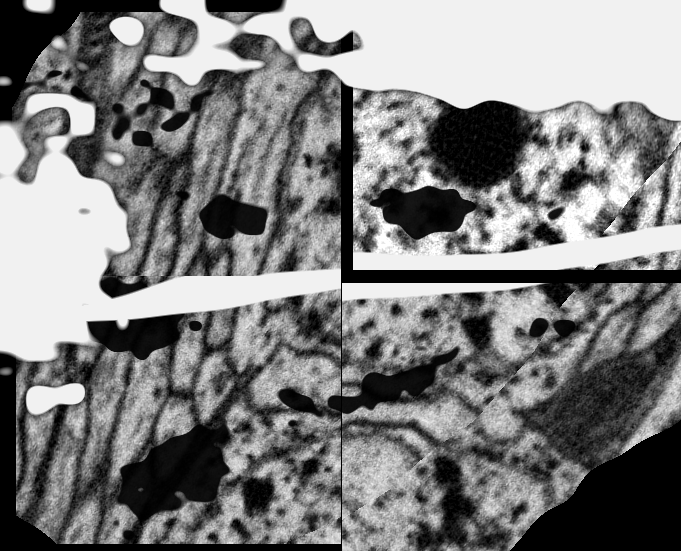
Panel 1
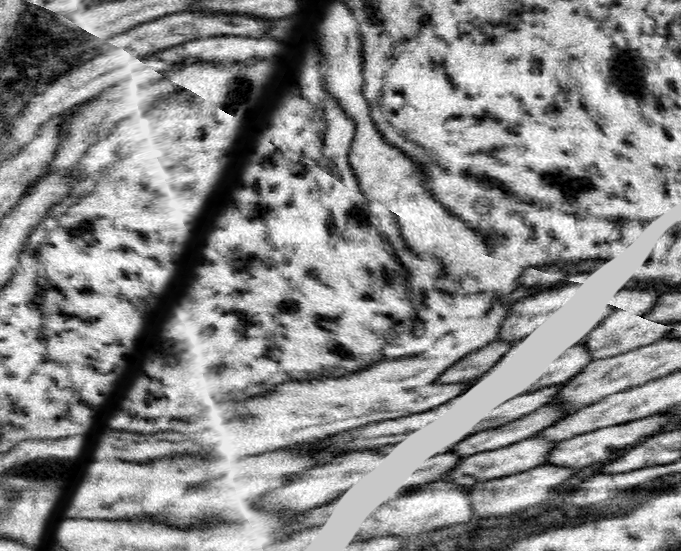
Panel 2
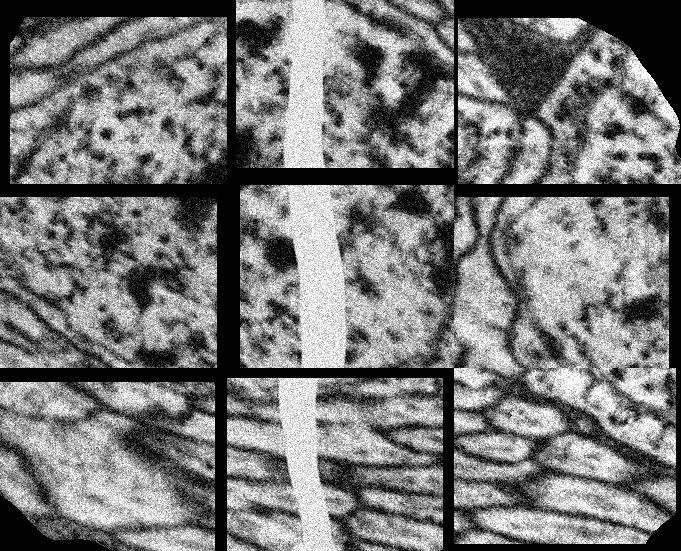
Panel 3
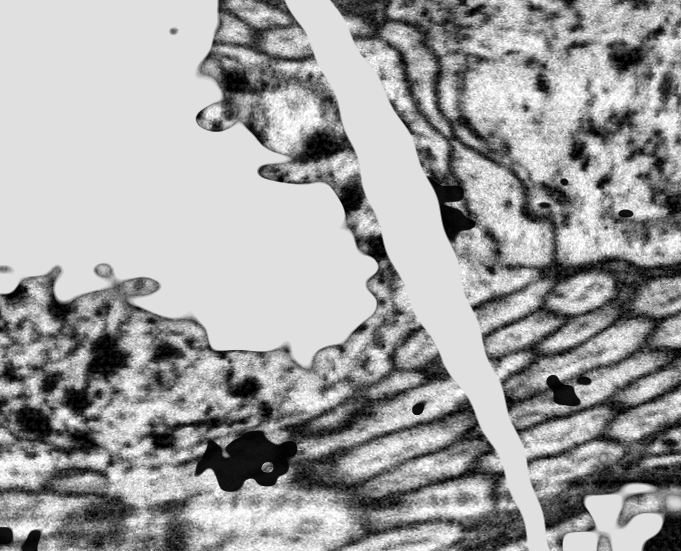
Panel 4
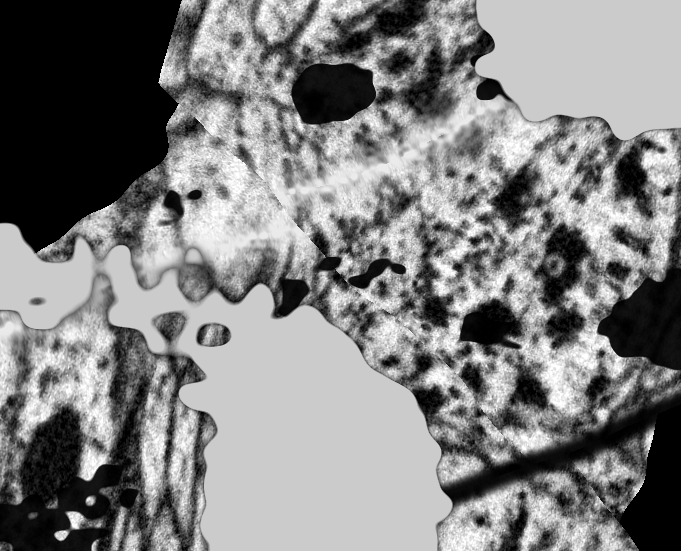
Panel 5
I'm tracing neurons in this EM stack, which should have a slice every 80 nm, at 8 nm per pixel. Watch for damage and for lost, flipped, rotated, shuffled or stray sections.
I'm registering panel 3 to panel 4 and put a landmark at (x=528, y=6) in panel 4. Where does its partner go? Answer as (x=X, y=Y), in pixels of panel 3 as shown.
(x=649, y=171)

